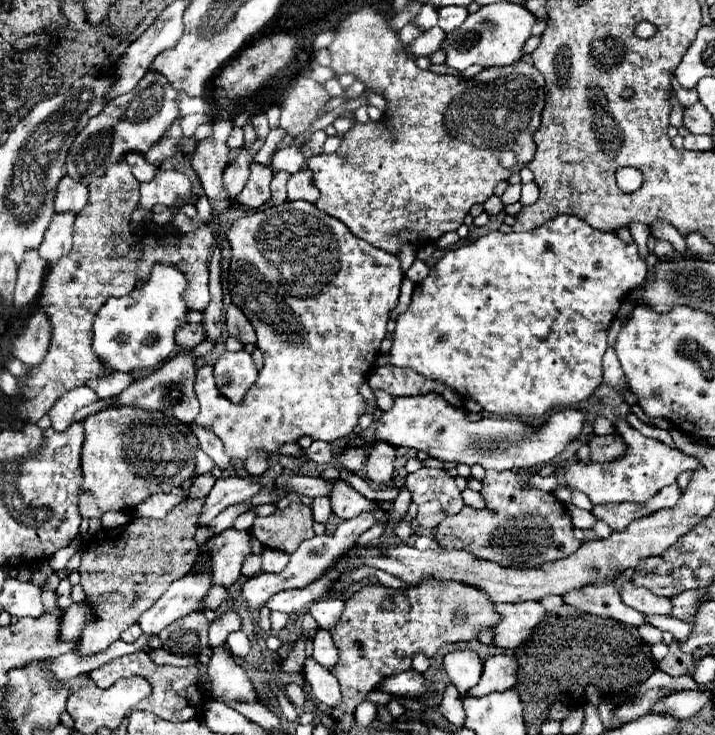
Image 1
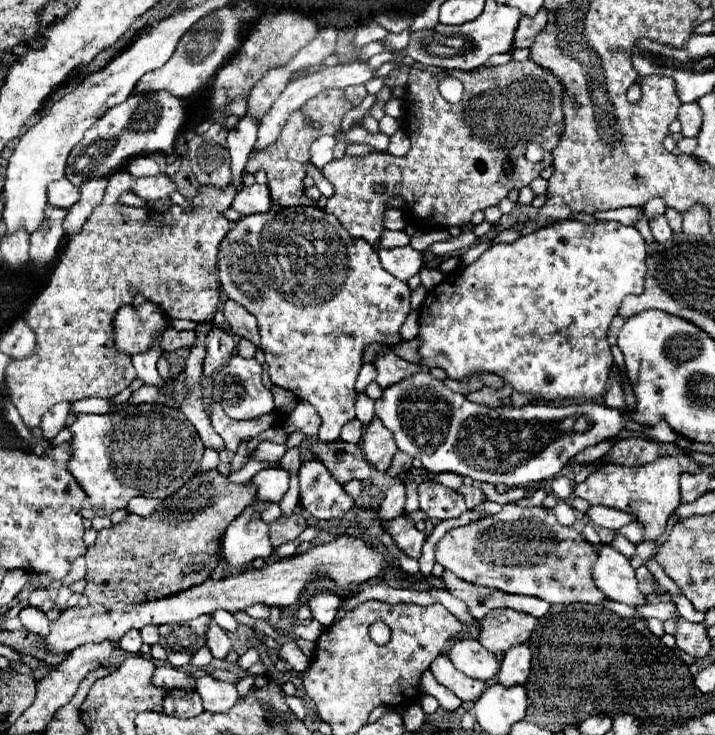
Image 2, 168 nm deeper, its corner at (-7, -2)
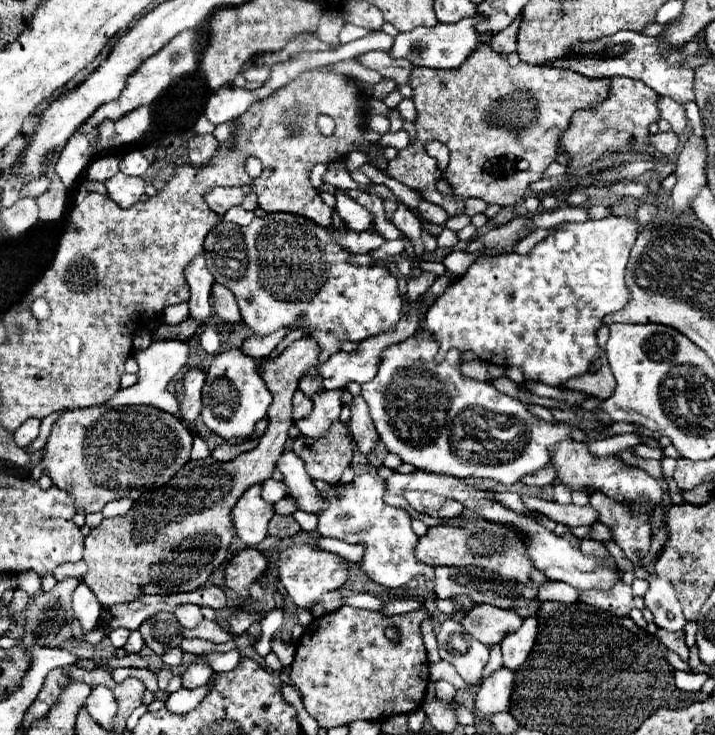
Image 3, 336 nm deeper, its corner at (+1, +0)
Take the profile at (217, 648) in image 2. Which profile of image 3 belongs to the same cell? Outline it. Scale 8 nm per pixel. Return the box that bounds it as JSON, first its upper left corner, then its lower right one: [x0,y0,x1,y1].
[174,603,204,629]

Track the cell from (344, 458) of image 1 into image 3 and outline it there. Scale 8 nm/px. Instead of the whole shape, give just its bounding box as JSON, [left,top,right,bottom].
[292,419,352,485]

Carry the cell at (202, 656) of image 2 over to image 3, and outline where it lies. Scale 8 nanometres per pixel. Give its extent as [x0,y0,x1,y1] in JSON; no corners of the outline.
[160,649,182,667]

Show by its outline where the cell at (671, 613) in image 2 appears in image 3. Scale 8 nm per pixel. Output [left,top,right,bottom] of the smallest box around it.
[578,579,644,617]

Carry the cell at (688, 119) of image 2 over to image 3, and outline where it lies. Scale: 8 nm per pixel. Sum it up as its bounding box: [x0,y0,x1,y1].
[658,97,686,133]

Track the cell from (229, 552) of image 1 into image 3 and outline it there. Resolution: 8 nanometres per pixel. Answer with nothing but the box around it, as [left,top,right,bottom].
[232,485,274,547]

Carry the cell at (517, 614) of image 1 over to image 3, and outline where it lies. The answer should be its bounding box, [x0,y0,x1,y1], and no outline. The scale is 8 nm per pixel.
[462,605,522,647]

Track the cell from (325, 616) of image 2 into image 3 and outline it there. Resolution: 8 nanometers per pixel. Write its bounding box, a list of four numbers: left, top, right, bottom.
[278,545,350,609]

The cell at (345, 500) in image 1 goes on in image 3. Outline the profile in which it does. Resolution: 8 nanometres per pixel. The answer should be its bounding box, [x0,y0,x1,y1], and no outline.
[276,451,326,513]

